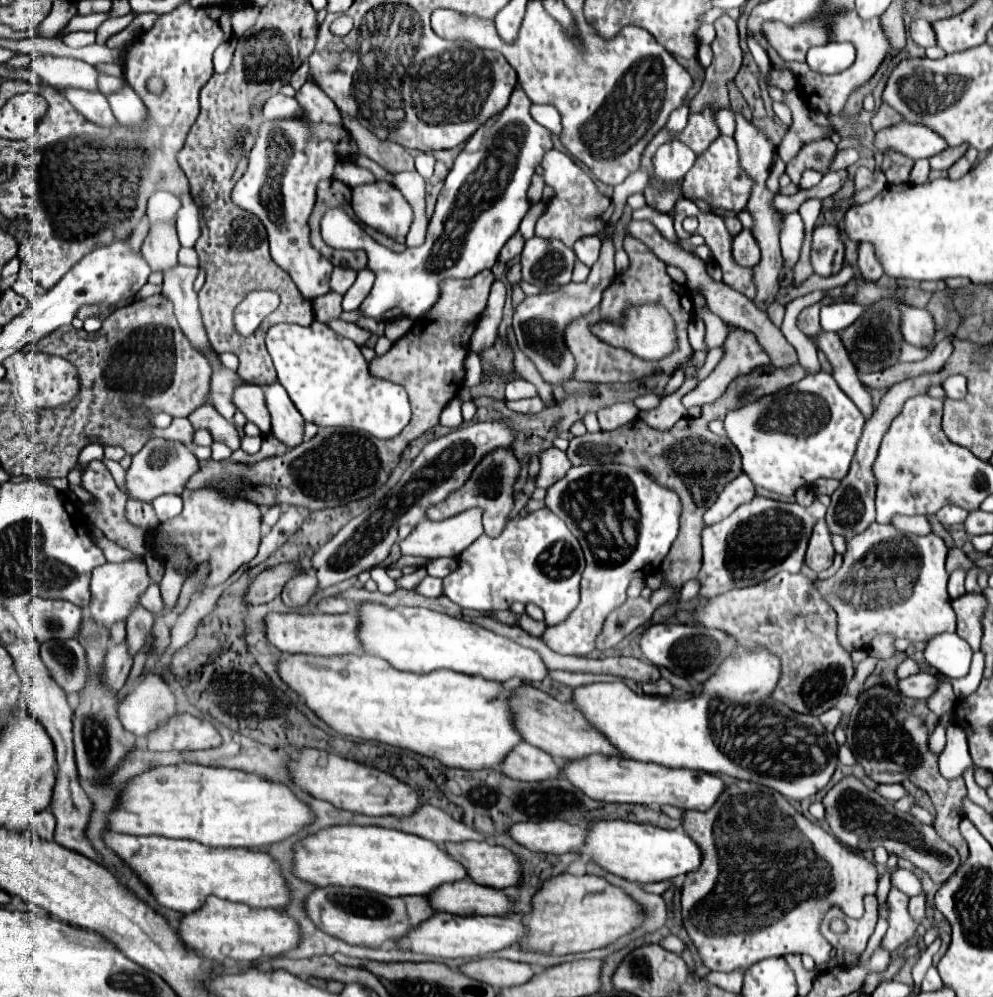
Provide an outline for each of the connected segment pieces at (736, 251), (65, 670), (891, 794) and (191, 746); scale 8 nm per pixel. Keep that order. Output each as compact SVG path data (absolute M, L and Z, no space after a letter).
M743 230L733 239L732 255L735 262L747 268L752 268L760 262L760 248L751 234L751 230Z
M48 640L40 646L42 662L46 664L50 676L66 692L66 696L80 694L86 686L88 660L86 652L78 640Z
M890 784L890 786L878 786L878 790L876 790L880 796L884 796L886 800L892 800L892 802L896 802L896 800L900 800L900 798L904 798L906 796L906 788L902 786L902 784Z
M178 714L166 724L166 728L162 726L156 734L150 734L146 738L146 748L154 752L184 752L216 748L220 742L222 736L210 720L196 718L192 714Z

